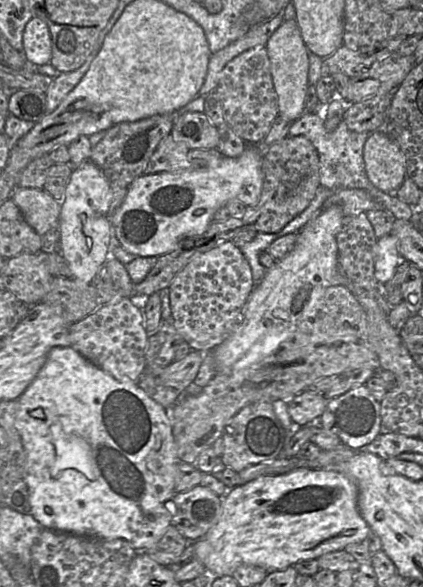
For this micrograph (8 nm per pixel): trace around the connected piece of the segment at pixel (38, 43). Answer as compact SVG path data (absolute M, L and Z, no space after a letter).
M38 17L32 18L23 34L24 54L28 62L43 66L52 58L52 37L48 25Z

